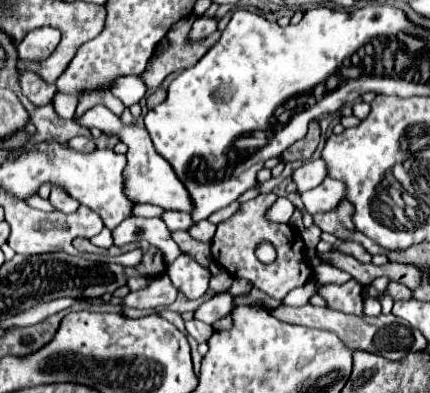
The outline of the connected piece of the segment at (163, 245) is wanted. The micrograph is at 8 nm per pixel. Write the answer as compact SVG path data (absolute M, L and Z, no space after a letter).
M129 216L119 228L113 230L115 246L123 246L137 240L147 240L155 248L159 248L165 256L165 262L171 264L181 252L175 240L171 238L171 232L167 230L165 222L161 218L139 218Z

